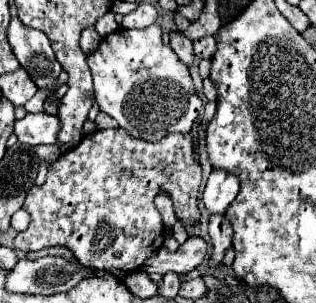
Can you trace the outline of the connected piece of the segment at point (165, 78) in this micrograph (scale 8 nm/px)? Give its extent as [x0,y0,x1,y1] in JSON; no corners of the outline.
[88,24,204,142]

